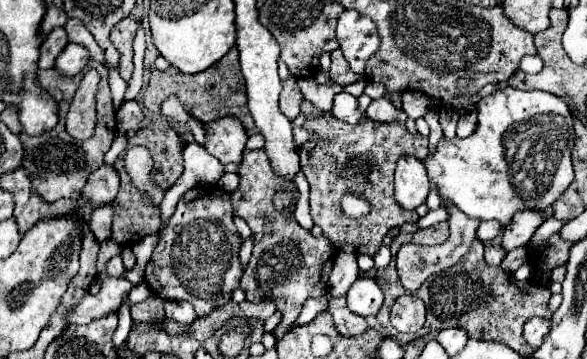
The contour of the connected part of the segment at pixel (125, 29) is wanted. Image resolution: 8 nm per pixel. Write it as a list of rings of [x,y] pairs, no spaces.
[[[128,16],[122,22],[118,22],[112,28],[112,34],[110,34],[112,44],[120,52],[120,76],[124,80],[130,80],[132,78],[132,70],[134,70],[134,64],[132,64],[132,56],[134,56],[132,44],[134,44],[138,26],[140,26],[140,20],[134,18],[134,16]]]

